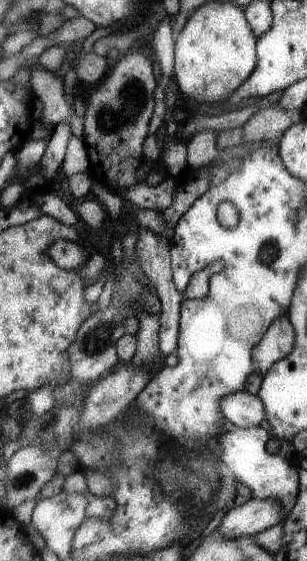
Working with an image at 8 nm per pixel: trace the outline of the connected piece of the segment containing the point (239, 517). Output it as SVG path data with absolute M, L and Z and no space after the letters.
M249 497L248 502L230 509L218 528L227 539L237 539L257 535L285 520L279 501Z

